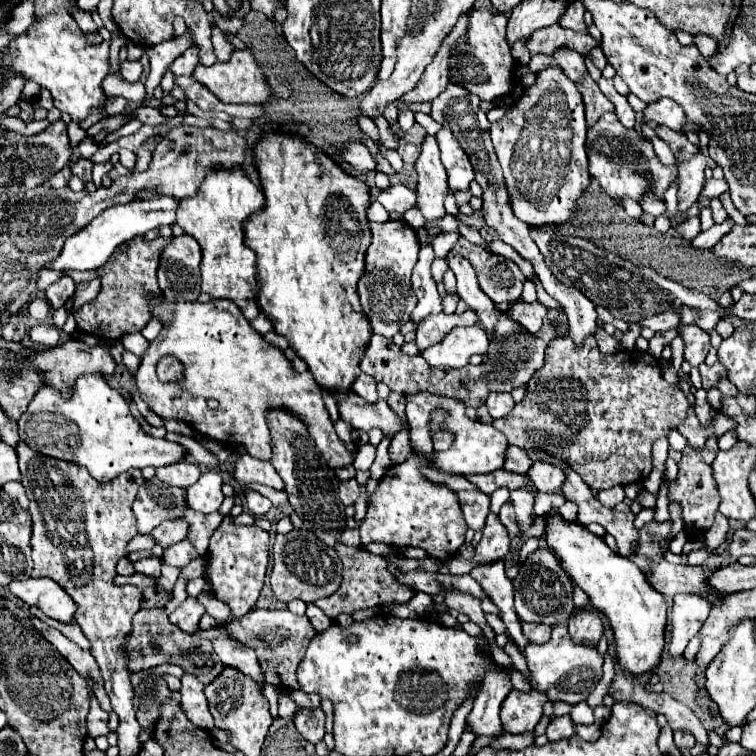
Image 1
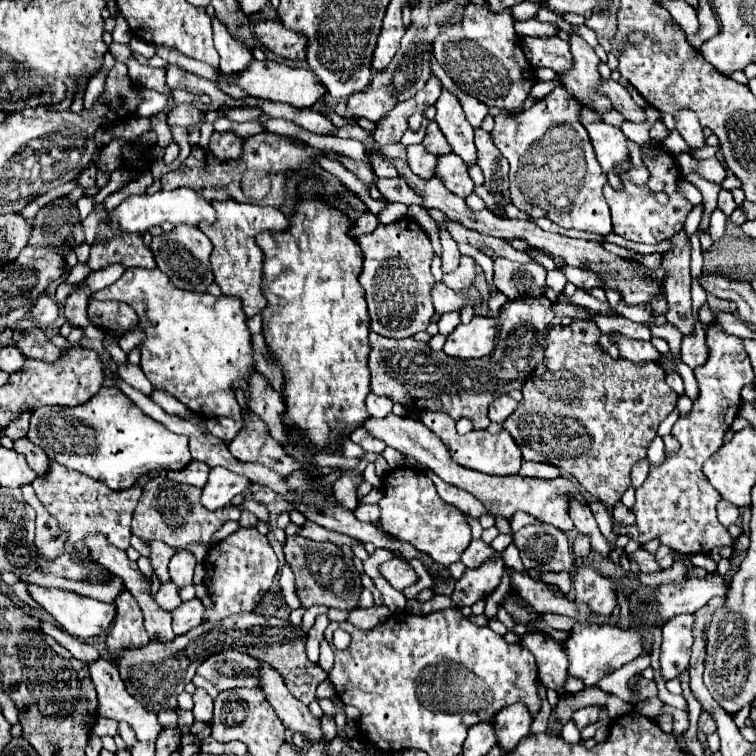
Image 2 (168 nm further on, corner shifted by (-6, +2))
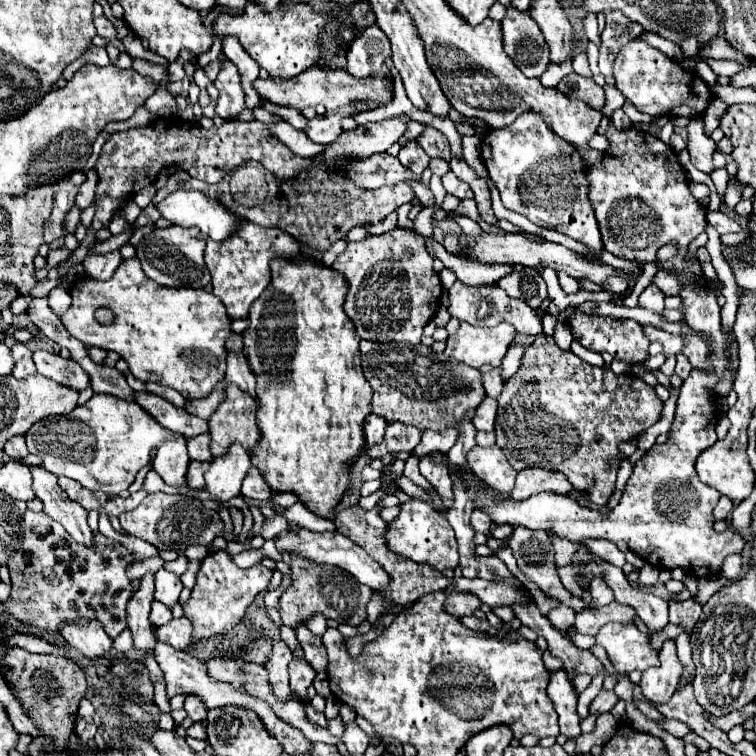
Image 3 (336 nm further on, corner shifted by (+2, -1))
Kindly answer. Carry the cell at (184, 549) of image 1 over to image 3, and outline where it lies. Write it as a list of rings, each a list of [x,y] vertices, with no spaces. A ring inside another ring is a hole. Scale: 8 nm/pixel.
[[[159,569],[155,573],[155,599],[165,603],[165,605],[175,605],[179,599],[179,593],[183,591],[181,577],[175,575],[173,571]]]

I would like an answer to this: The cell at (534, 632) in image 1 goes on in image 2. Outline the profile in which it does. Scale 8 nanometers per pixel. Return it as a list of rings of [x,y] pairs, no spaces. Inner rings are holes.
[[[545,614],[543,620],[553,626],[553,628],[559,628],[559,630],[571,630],[575,626],[575,620],[573,618],[567,618],[567,616],[553,616],[553,614]]]

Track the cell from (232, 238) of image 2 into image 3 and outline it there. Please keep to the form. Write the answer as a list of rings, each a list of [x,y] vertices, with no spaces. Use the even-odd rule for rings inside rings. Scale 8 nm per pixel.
[[[243,221],[239,233],[233,233],[227,241],[211,241],[206,238],[205,265],[211,271],[213,293],[225,303],[231,319],[247,319],[251,303],[265,291],[271,281],[269,263],[273,257],[297,257],[299,243],[283,229],[265,229],[257,223]]]

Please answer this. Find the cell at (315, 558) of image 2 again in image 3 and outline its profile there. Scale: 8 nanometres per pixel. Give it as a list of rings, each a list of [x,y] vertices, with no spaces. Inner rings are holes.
[[[291,557],[291,587],[281,595],[281,619],[285,625],[295,627],[297,623],[303,623],[315,613],[325,615],[327,619],[335,619],[339,623],[349,625],[361,625],[367,617],[367,603],[373,595],[373,589],[367,589],[367,585],[361,585],[351,577],[351,573],[335,567],[335,565],[311,565],[311,561],[303,561],[303,557]]]

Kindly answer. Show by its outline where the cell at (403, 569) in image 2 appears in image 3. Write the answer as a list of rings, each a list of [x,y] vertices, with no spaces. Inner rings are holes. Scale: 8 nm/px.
[[[287,529],[285,533],[279,533],[277,549],[279,549],[279,551],[283,551],[283,549],[295,551],[297,555],[307,557],[307,559],[313,559],[313,561],[317,561],[317,563],[337,565],[337,567],[349,571],[359,583],[371,587],[373,591],[387,589],[387,581],[391,581],[391,579],[387,577],[387,571],[381,569],[381,565],[379,565],[377,561],[373,561],[359,545],[355,545],[349,537],[341,535],[339,531],[333,531],[333,533],[313,533],[313,531],[309,531],[309,529],[301,529],[299,533],[291,533],[291,531]]]

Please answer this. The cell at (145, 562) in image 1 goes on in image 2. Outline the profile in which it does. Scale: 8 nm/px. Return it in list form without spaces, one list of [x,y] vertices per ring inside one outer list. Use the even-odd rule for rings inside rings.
[[[169,582],[163,584],[157,594],[155,594],[155,602],[159,604],[159,608],[167,610],[167,612],[173,612],[175,608],[181,606],[181,598],[179,598],[179,592],[175,590],[175,586],[171,586]]]

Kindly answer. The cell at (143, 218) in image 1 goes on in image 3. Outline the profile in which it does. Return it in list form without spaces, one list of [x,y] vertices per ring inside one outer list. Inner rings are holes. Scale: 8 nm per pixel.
[[[175,191],[155,205],[163,219],[181,227],[199,227],[213,241],[223,241],[233,235],[241,219],[229,213],[219,201],[201,191]]]

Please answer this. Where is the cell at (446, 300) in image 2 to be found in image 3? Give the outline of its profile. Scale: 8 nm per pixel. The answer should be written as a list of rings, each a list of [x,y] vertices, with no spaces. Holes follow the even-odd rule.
[[[455,281],[453,287],[449,289],[449,313],[451,313],[453,319],[467,321],[467,323],[471,323],[475,327],[493,327],[499,321],[507,321],[519,333],[539,335],[543,331],[541,321],[537,319],[535,311],[525,301],[507,297],[507,293],[503,293],[503,289],[499,289],[497,285],[491,285],[491,287],[467,287],[465,283]]]

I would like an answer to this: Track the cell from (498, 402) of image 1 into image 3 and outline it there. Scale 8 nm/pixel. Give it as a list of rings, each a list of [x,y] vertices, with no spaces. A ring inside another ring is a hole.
[[[485,397],[483,403],[477,407],[477,413],[473,417],[473,425],[479,431],[493,431],[495,415],[497,415],[497,401],[491,397]]]

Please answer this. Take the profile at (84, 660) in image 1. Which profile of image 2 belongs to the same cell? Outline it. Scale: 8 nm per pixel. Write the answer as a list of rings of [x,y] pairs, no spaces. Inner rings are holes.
[[[101,658],[101,660],[95,660],[95,662],[87,664],[87,666],[89,666],[89,670],[91,670],[91,678],[93,678],[93,684],[95,684],[97,694],[99,694],[97,714],[99,714],[99,716],[105,716],[105,718],[111,718],[111,720],[117,720],[117,722],[127,722],[127,724],[133,728],[137,740],[141,740],[141,742],[155,742],[157,736],[159,736],[159,732],[163,730],[163,726],[159,724],[155,712],[147,710],[141,702],[137,702],[137,700],[127,692],[125,684],[123,684],[123,680],[121,680],[121,676],[119,676],[119,670],[117,670],[109,660],[103,660],[103,658]]]

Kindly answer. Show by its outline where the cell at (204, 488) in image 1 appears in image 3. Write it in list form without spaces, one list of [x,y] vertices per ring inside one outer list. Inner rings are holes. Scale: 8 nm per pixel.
[[[227,453],[215,457],[209,471],[205,473],[205,491],[219,501],[229,501],[231,497],[241,495],[241,481],[251,467],[251,459],[243,453]]]

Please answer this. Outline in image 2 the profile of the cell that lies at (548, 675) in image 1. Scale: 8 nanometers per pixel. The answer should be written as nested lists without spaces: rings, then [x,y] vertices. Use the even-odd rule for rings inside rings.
[[[575,624],[571,630],[571,636],[565,640],[565,646],[567,646],[567,656],[569,656],[569,676],[581,678],[587,686],[595,686],[603,676],[635,660],[643,652],[643,638],[631,628],[621,628],[621,626],[611,626],[611,624],[601,624],[601,626]]]

